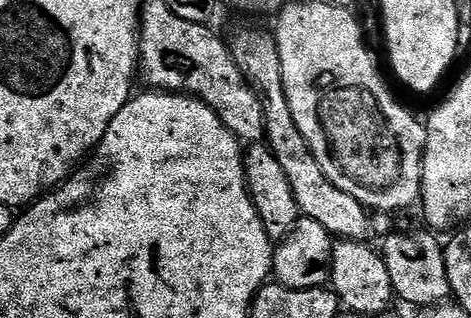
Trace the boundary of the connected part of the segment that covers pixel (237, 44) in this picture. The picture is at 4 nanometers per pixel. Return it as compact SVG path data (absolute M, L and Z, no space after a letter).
M240 31L230 39L230 50L244 80L256 90L264 101L264 120L268 123L266 132L267 146L271 147L278 165L286 169L290 189L294 189L294 201L298 201L301 216L318 221L340 241L364 241L370 235L370 215L365 207L350 193L342 193L322 173L322 165L306 145L298 125L294 125L294 113L290 113L290 101L286 101L286 89L282 85L282 65L276 44L275 34L264 31Z

